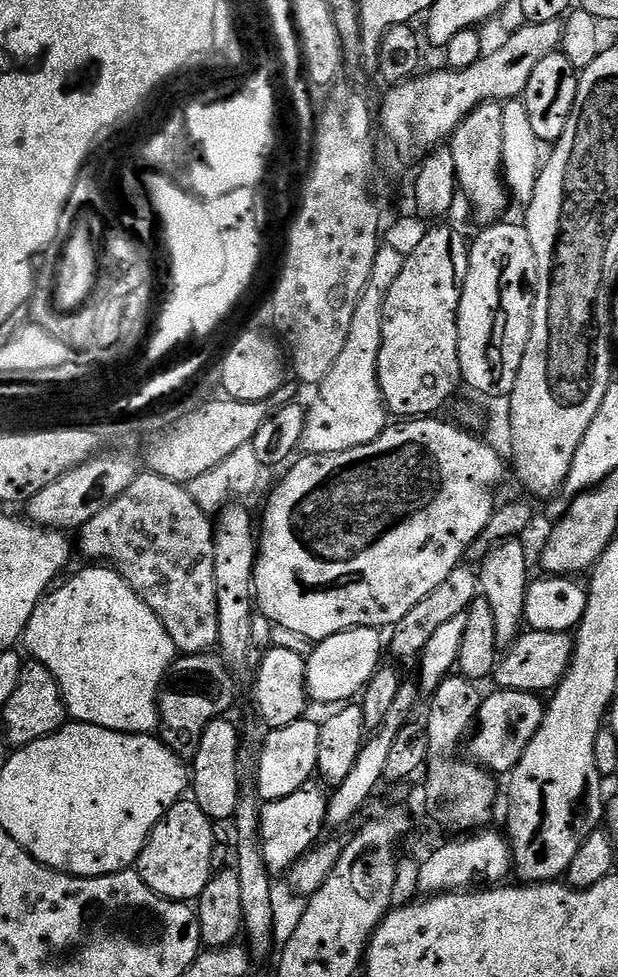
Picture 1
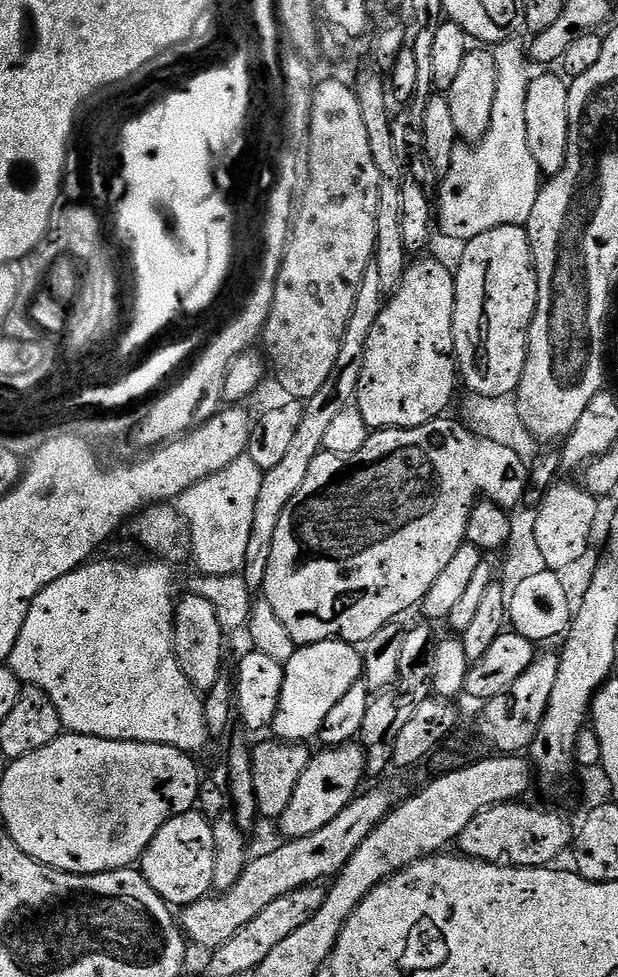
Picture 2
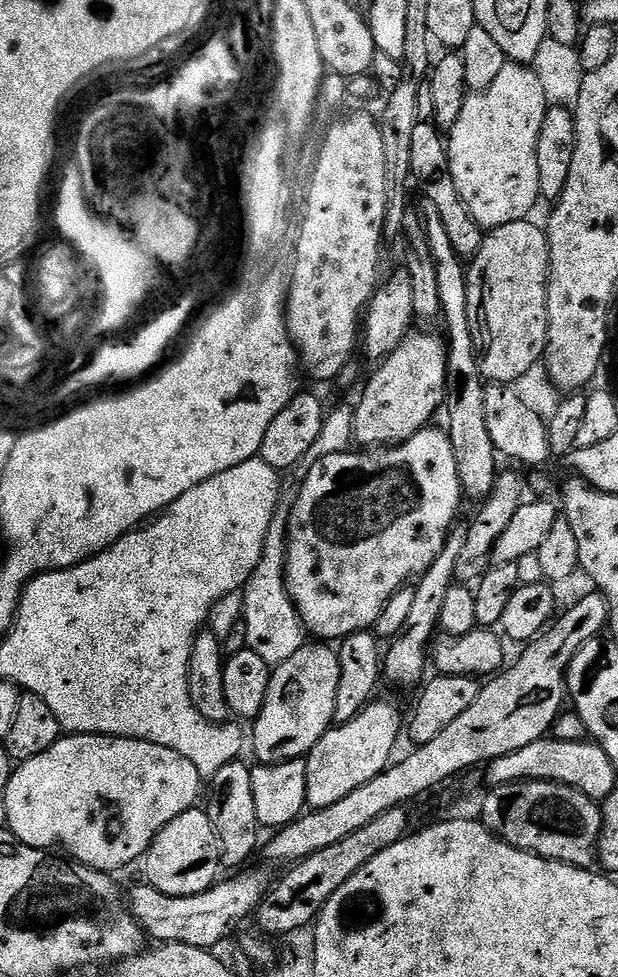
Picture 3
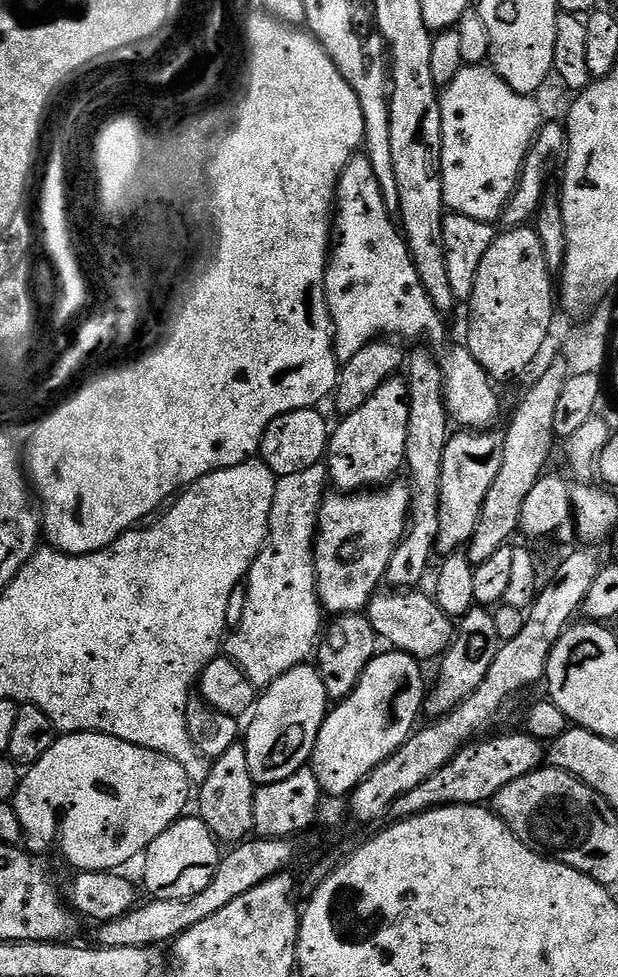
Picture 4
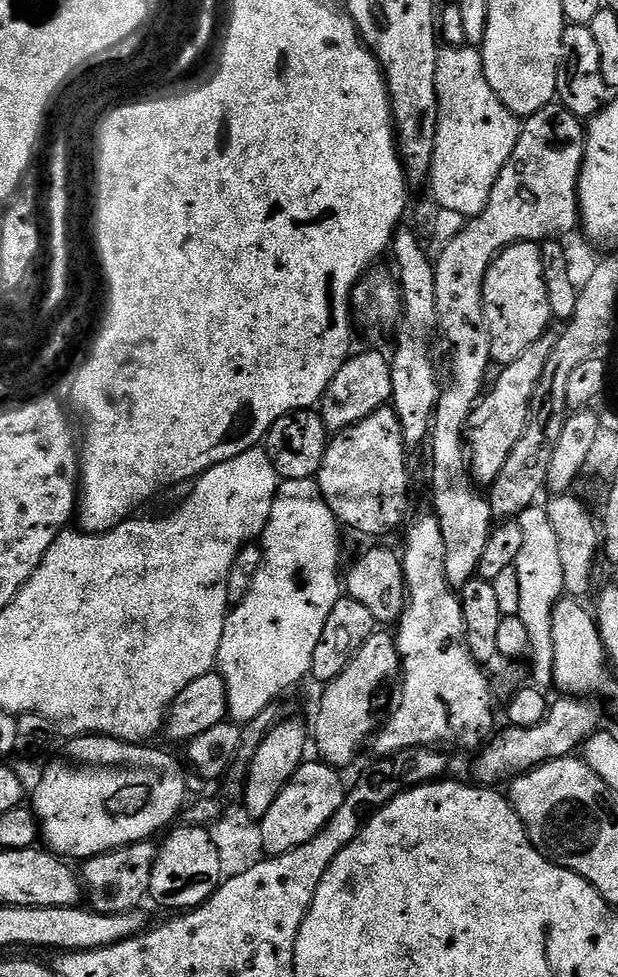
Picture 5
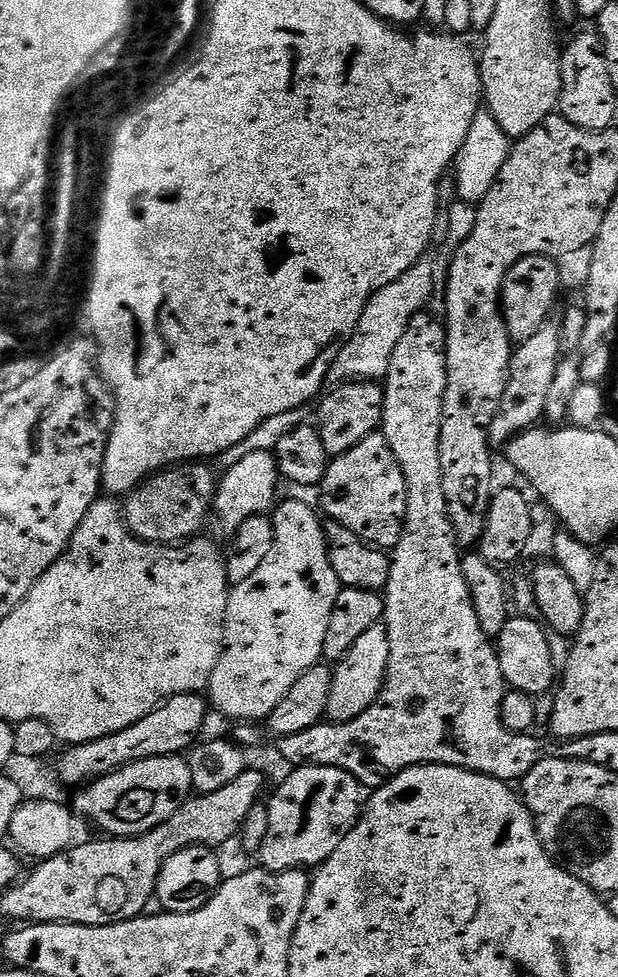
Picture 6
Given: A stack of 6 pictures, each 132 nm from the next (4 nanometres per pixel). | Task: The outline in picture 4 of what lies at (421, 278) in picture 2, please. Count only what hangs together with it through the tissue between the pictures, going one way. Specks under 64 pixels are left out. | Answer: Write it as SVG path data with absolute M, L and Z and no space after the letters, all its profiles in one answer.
M393 378L385 382L382 386L378 386L378 390L374 390L374 394L368 399L366 402L366 406L361 406L359 410L354 410L354 414L350 414L349 416L343 417L339 421L341 424L337 426L335 425L334 431L331 433L330 439L328 441L328 454L326 457L326 463L328 466L328 478L329 481L339 491L342 492L362 492L365 490L375 489L377 486L384 486L389 483L393 479L392 476L396 471L403 469L406 464L406 430L410 426L410 406L408 405L408 385L405 383L403 379Z

